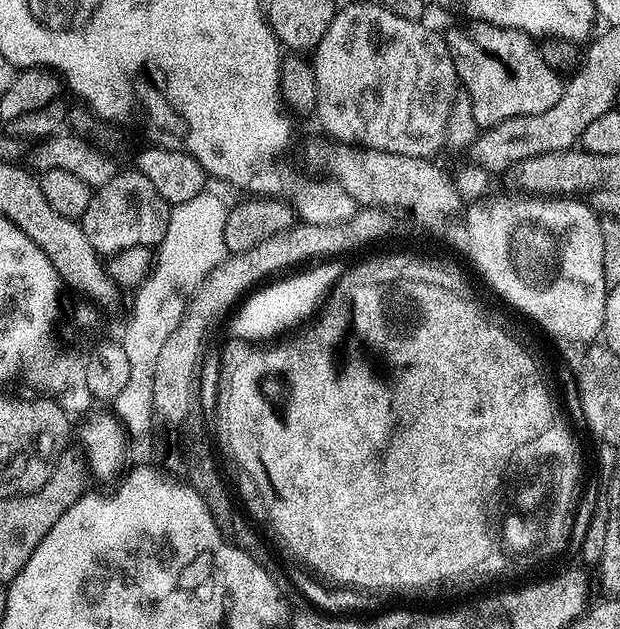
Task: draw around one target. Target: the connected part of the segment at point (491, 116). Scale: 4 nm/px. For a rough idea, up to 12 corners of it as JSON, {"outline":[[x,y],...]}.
{"outline":[[484,20],[446,32],[481,130],[537,116],[565,81],[533,37]]}

